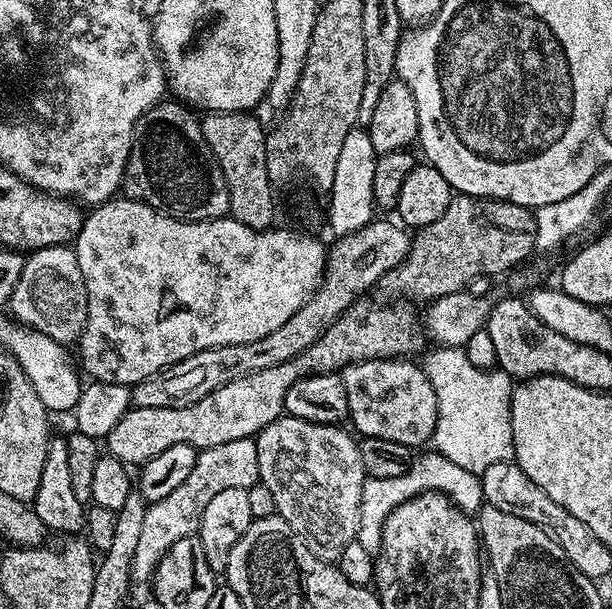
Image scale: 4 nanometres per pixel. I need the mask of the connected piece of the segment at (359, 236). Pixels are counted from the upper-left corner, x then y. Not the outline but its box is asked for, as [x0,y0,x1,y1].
[131,219,412,407]

